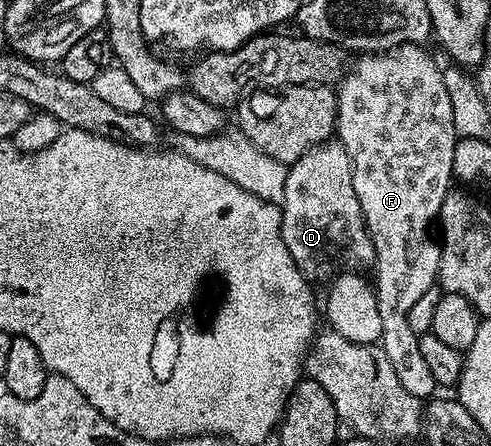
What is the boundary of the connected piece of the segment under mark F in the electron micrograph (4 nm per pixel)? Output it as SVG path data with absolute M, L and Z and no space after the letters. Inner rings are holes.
M400 45L398 49L391 49L387 53L366 53L358 56L356 58L358 61L354 65L352 62L348 66L345 76L341 78L335 89L337 95L337 127L335 137L336 140L341 142L341 146L344 147L351 159L355 195L359 195L359 203L365 216L365 226L369 232L371 243L375 247L375 270L377 269L375 292L377 294L377 302L379 303L379 319L383 319L383 331L381 332L379 344L381 350L387 355L387 359L391 359L391 367L395 367L395 375L399 375L399 383L403 383L403 387L407 391L411 391L411 395L422 399L432 398L438 392L439 386L436 383L435 376L431 375L431 370L427 367L426 360L420 354L419 335L411 327L407 311L423 296L423 291L430 289L438 280L437 272L441 266L441 247L435 240L434 234L433 237L429 234L429 228L432 225L434 228L443 207L443 199L451 192L451 186L454 184L453 160L455 159L455 147L459 140L455 131L455 115L451 115L451 99L447 96L447 87L443 87L442 66L439 67L433 62L433 57L427 50L428 48L419 45Z

